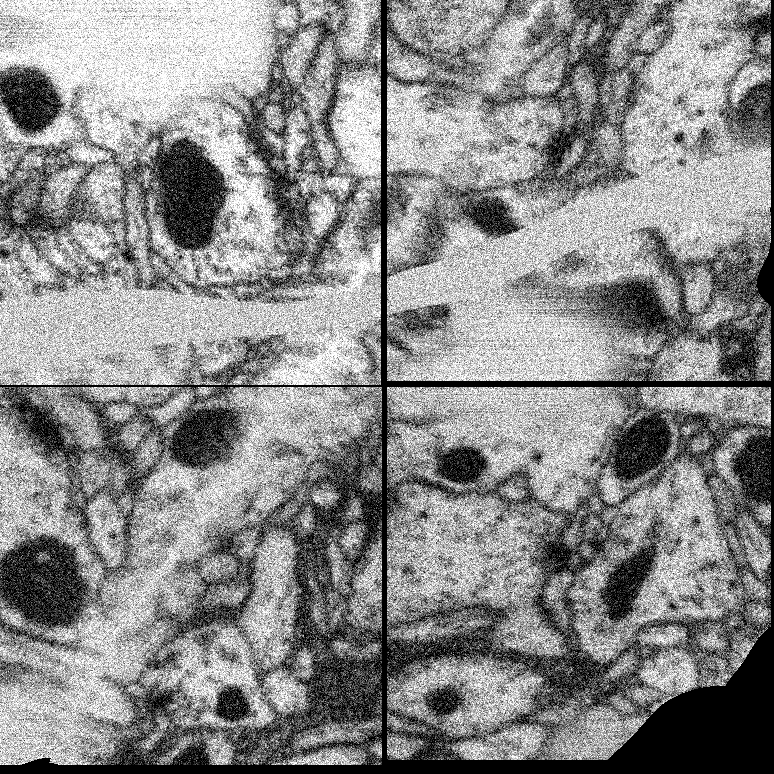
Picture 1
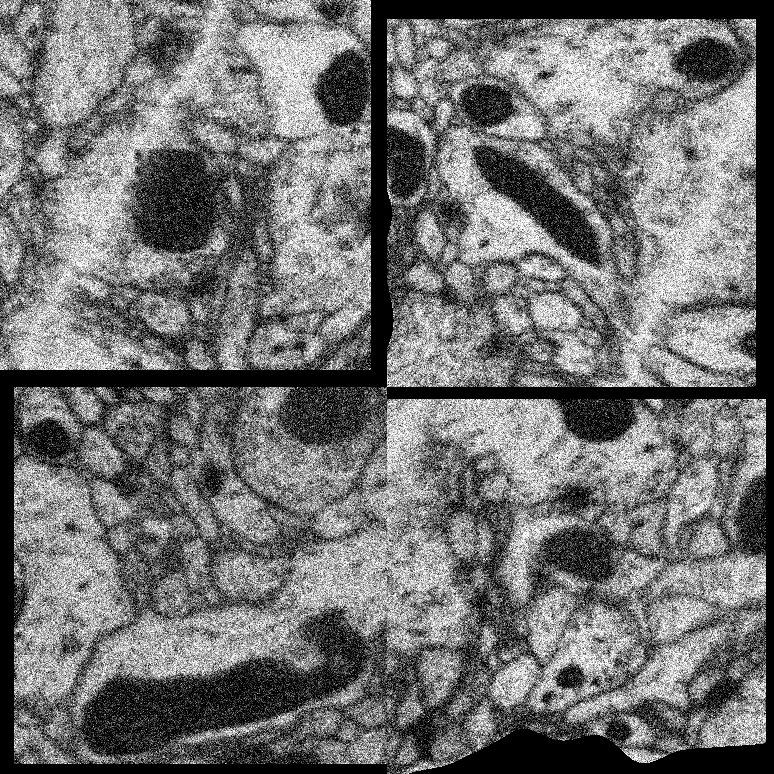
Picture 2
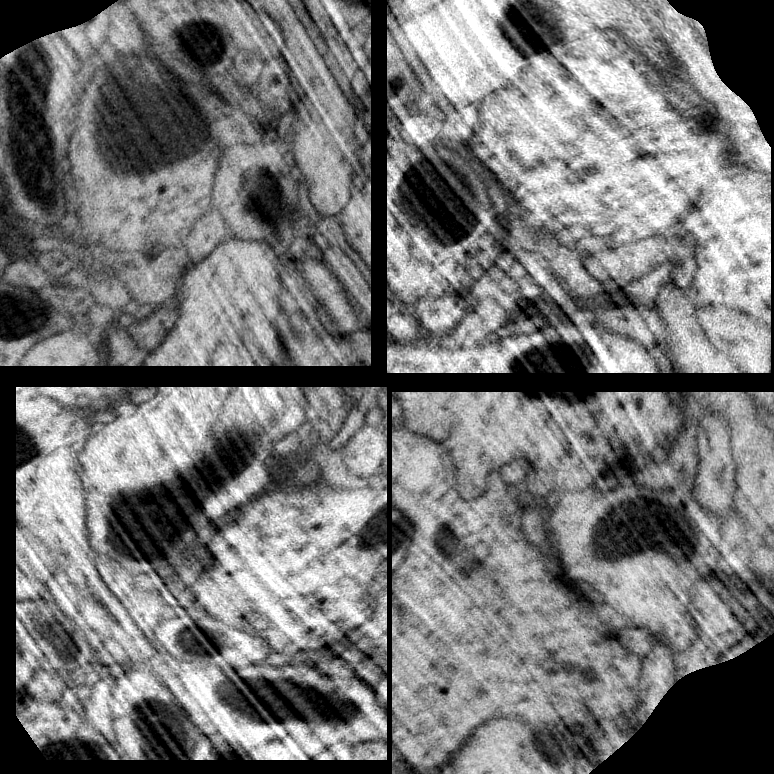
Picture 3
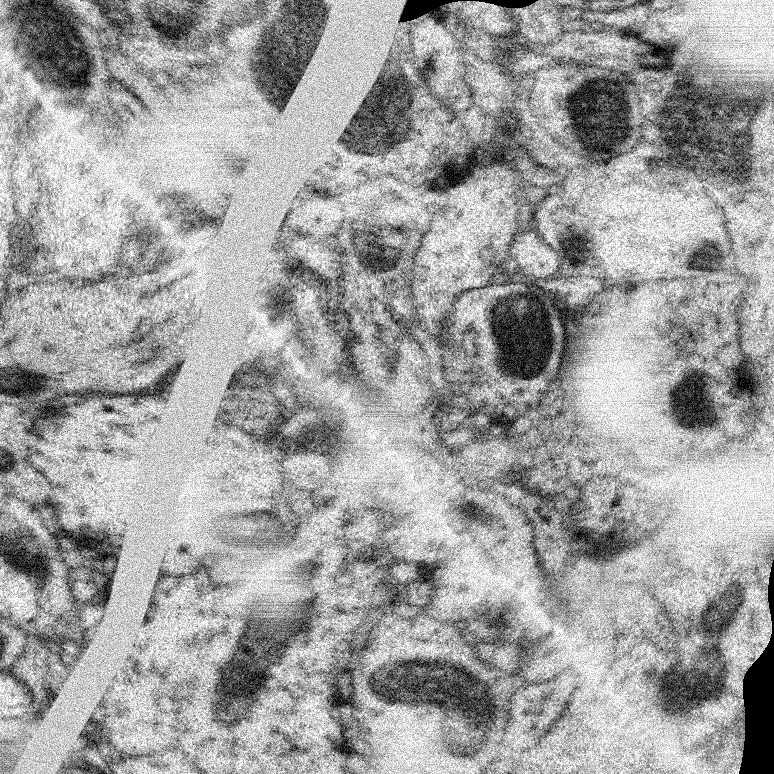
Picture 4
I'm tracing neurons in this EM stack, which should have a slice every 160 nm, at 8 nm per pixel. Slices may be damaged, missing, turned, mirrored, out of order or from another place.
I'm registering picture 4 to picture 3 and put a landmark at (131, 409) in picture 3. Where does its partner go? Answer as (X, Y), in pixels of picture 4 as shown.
(84, 273)

